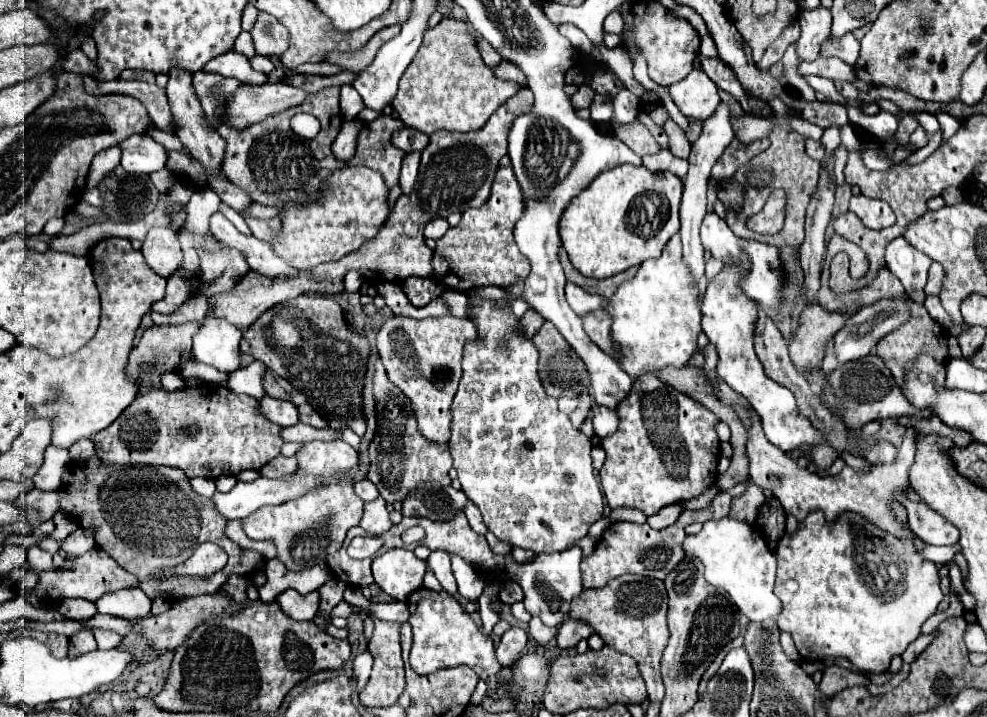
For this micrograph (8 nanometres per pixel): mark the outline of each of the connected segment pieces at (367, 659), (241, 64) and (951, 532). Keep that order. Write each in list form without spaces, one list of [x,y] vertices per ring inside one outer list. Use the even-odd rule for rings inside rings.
[[[364,650],[364,652],[356,654],[352,664],[354,664],[354,672],[358,676],[358,688],[362,690],[366,686],[368,678],[370,678],[370,670],[372,670],[372,656],[370,656],[370,652]]]
[[[226,52],[226,54],[220,54],[218,58],[212,58],[208,62],[206,68],[202,68],[204,72],[216,72],[220,76],[230,76],[230,78],[238,78],[240,82],[244,84],[254,84],[254,86],[260,86],[266,82],[266,74],[262,72],[256,72],[252,66],[250,66],[250,60],[238,52]]]
[[[900,494],[896,498],[905,507],[908,514],[908,524],[918,538],[922,538],[924,542],[934,544],[934,546],[954,546],[958,542],[960,532],[950,522],[944,522],[942,516],[938,516],[936,512],[930,512],[930,510],[926,516],[924,504],[904,498]]]

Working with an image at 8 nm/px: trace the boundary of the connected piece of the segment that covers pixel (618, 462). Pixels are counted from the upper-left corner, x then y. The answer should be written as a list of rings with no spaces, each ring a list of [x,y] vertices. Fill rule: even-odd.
[[[652,376],[634,380],[630,394],[618,404],[618,430],[602,440],[606,462],[600,470],[600,484],[610,508],[634,506],[646,516],[668,504],[698,496],[716,480],[720,440],[714,426],[718,418]]]

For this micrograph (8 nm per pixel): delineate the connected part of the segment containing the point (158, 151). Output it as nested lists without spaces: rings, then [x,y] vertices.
[[[130,136],[122,146],[122,166],[130,174],[152,174],[164,168],[166,152],[164,146],[156,144],[148,136]]]

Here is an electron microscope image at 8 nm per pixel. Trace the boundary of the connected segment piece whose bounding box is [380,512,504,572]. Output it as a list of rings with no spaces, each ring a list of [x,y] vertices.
[[[462,512],[456,514],[456,518],[450,520],[450,522],[432,522],[432,520],[428,520],[428,518],[404,518],[400,524],[392,526],[388,532],[384,532],[384,534],[380,536],[380,538],[384,540],[380,552],[386,552],[386,550],[390,550],[390,548],[410,548],[410,550],[414,550],[414,544],[406,544],[406,542],[402,540],[402,532],[404,532],[406,528],[410,528],[410,526],[422,526],[422,528],[426,530],[426,536],[424,536],[424,540],[422,540],[420,544],[422,544],[422,546],[428,546],[430,550],[456,552],[456,554],[460,554],[468,564],[474,564],[474,566],[484,568],[484,570],[488,570],[488,572],[500,572],[500,570],[504,568],[504,556],[496,556],[496,554],[490,552],[486,538],[484,538],[484,536],[478,536],[474,530],[470,530],[470,524],[466,522],[466,516],[464,516]]]

